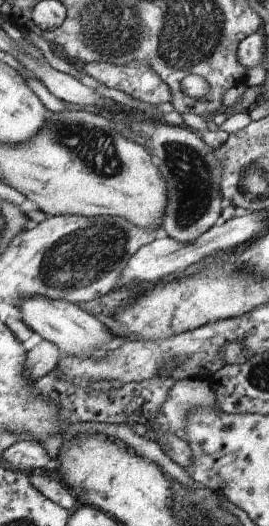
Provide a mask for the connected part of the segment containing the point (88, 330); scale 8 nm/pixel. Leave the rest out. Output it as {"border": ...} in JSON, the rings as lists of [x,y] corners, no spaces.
{"border":[[[28,297],[22,299],[18,311],[21,321],[32,331],[38,333],[44,340],[55,343],[63,355],[76,355],[90,359],[100,358],[100,351],[106,351],[111,338],[108,326],[100,319],[80,309],[78,304],[65,300],[50,299],[50,297]]]}

